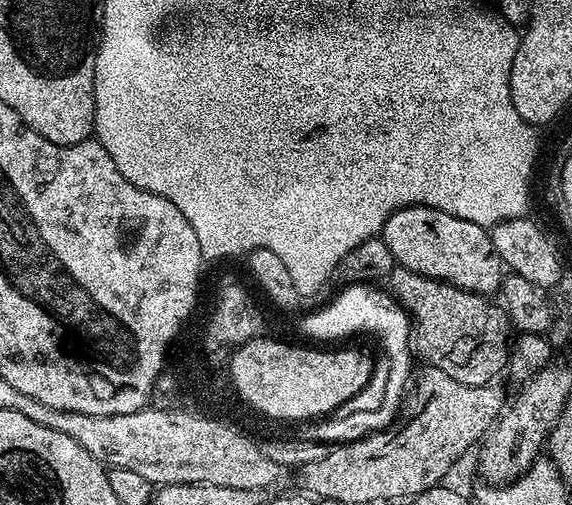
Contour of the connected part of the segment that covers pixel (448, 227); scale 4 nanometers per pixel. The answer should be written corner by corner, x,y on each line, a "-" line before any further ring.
402,207
388,217
380,238
391,250
395,264
412,269
412,273
451,283
483,297
493,296
493,291
495,294
502,286
504,264
492,245
489,230
452,217
452,213
431,207

